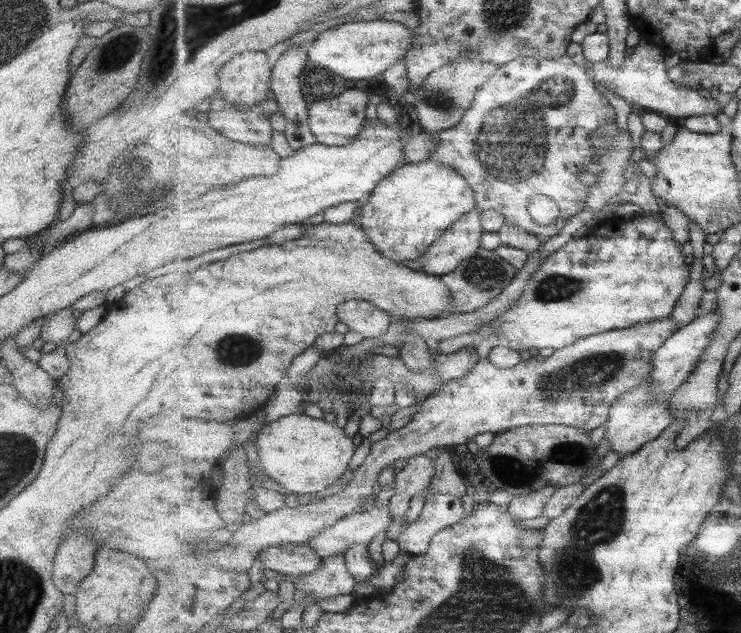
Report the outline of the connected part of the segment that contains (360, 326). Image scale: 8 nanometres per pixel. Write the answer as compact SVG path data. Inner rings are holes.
M352 299L339 306L339 317L351 330L361 333L364 338L378 338L386 334L394 317L376 303Z

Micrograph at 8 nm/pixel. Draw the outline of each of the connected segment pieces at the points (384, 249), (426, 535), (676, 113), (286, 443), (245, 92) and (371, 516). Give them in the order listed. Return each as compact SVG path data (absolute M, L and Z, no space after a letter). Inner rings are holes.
M437 160L399 166L370 196L370 200L361 210L363 229L376 245L376 248L390 260L404 264L408 260L420 261L441 240L444 232L451 229L464 214L471 213L477 207L476 190L455 168Z
M451 494L431 495L418 520L400 534L397 542L411 556L427 554L433 546L434 537L445 528L468 516L458 496Z
M644 38L636 47L635 53L624 61L620 69L616 68L609 60L591 62L586 58L583 64L600 84L626 99L628 103L636 103L645 110L678 118L684 116L686 119L708 114L718 116L723 109L718 98L705 98L700 92L690 90L690 88L681 86L680 82L673 82L670 79L668 76L669 68L666 66L667 56L664 49Z
M303 411L286 416L271 424L266 424L257 442L259 451L258 464L263 466L266 475L278 482L280 486L292 494L312 494L325 491L334 486L348 470L356 456L356 442L346 434L336 422L326 422L324 419L306 416Z
M246 51L220 70L217 83L234 106L251 107L268 101L274 70L266 51Z
M389 507L357 510L315 536L310 544L322 560L349 552L354 543L372 544L390 530L394 516Z

